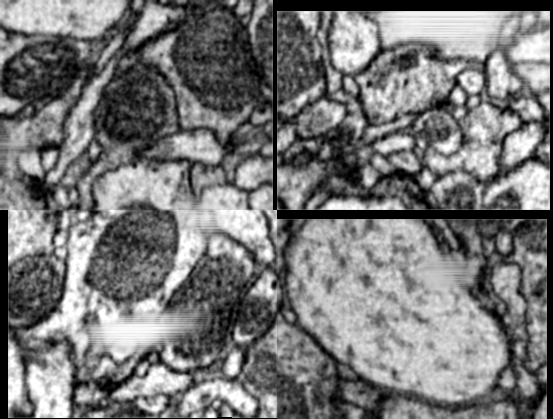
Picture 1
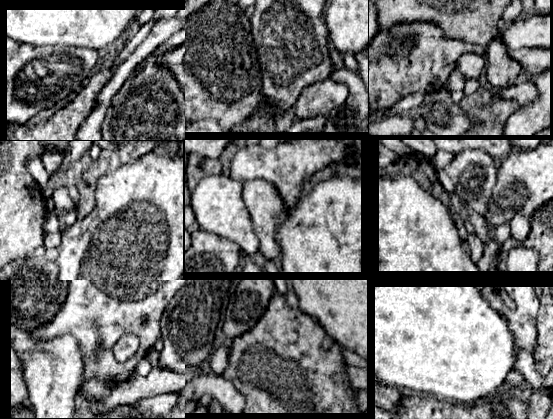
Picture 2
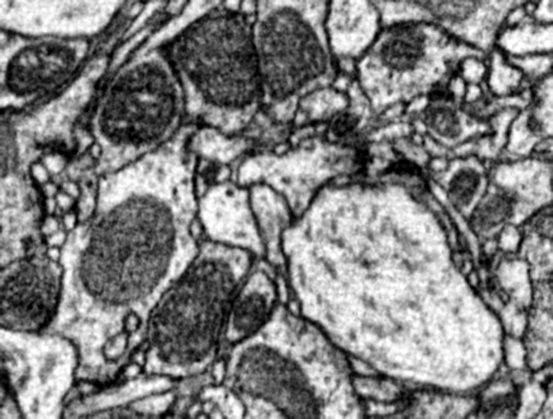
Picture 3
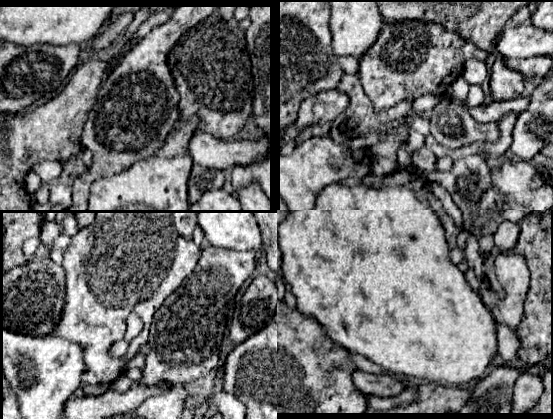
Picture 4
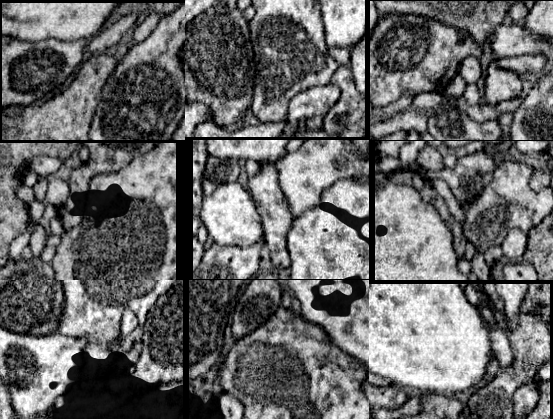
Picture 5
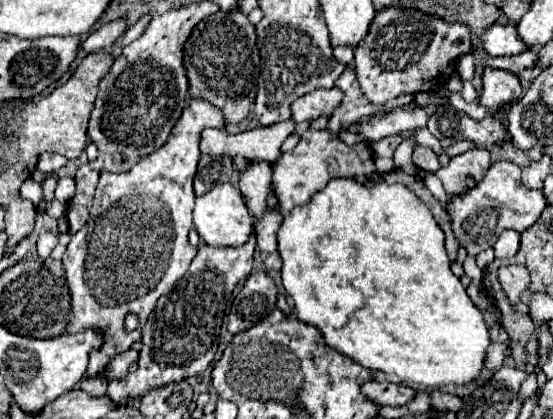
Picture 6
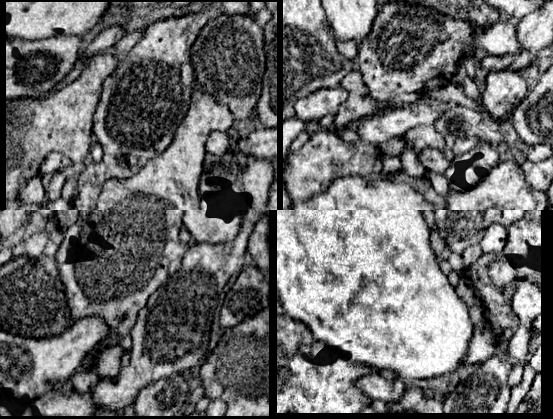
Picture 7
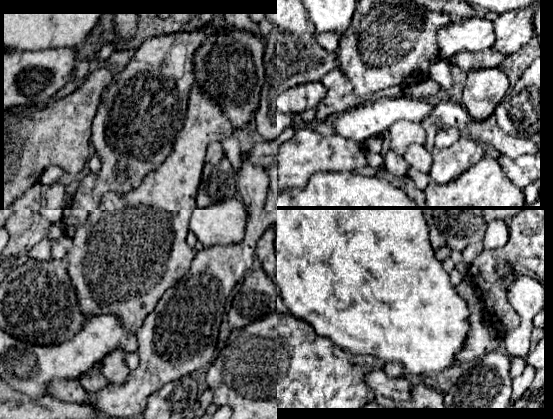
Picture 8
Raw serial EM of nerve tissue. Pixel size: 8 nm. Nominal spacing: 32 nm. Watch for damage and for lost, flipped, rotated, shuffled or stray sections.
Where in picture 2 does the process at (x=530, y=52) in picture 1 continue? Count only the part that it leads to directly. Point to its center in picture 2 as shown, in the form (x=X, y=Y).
(x=529, y=31)

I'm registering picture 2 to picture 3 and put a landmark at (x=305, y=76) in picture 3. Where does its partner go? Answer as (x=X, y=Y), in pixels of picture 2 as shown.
(x=304, y=68)

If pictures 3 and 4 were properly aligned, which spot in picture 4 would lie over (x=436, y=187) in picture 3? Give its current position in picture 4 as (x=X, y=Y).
(x=439, y=189)

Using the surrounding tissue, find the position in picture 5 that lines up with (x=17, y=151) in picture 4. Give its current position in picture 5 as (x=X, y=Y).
(x=16, y=147)

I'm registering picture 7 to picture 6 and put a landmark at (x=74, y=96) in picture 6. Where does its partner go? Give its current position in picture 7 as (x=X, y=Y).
(x=79, y=97)

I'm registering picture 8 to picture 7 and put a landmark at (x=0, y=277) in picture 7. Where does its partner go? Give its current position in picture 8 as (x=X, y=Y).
(x=8, y=281)

